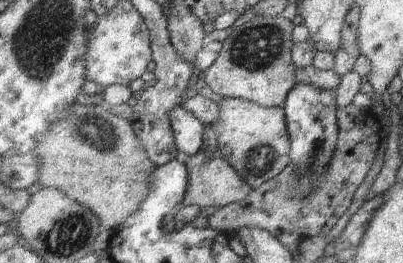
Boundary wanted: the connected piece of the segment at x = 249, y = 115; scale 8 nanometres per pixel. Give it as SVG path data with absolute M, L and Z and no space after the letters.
M224 98L219 101L220 121L213 125L218 148L226 161L236 167L242 177L254 189L278 177L291 164L291 135L288 131L283 107L264 107L242 98Z

